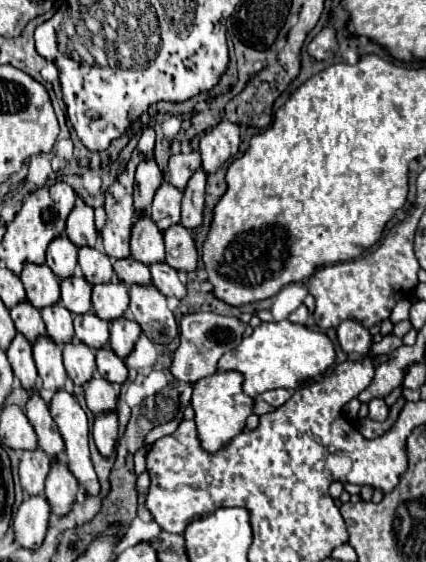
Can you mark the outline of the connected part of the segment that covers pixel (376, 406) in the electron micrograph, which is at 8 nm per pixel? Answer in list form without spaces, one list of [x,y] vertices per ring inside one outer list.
[[[373,399],[369,403],[369,417],[373,421],[385,421],[387,415],[389,415],[389,407],[387,407],[387,403],[383,399]]]

